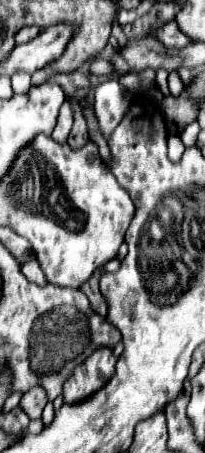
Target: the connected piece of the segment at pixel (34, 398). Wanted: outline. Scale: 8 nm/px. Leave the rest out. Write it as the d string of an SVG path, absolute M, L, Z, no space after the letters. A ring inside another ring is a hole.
M33 386L21 400L21 408L29 414L29 418L41 418L41 412L47 404L47 392L41 386Z

